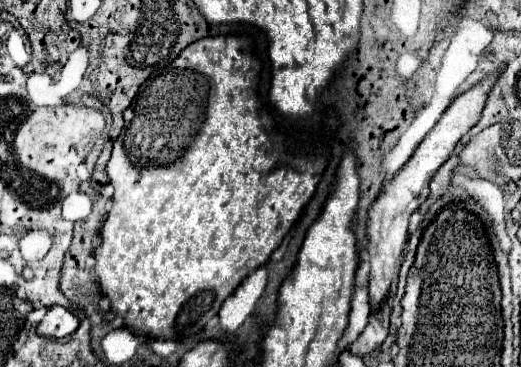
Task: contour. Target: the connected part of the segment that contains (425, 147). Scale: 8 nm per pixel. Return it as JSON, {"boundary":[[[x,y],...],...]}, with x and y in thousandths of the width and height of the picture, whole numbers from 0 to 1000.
{"boundary":[[[950,204],[935,210],[908,243],[881,259],[858,302],[846,313],[839,341],[816,368],[816,379],[797,406],[793,428],[770,455],[770,466],[754,482],[754,493],[731,520],[720,553],[708,569],[704,602],[704,640],[708,640],[708,695],[712,695],[712,749],[708,749],[708,831],[712,847],[724,847],[750,793],[750,771],[762,755],[762,717],[774,695],[774,673],[781,662],[781,613],[789,580],[820,542],[823,531],[823,493],[835,466],[862,433],[877,384],[919,330],[919,313],[931,286],[931,264],[950,226]]]}

